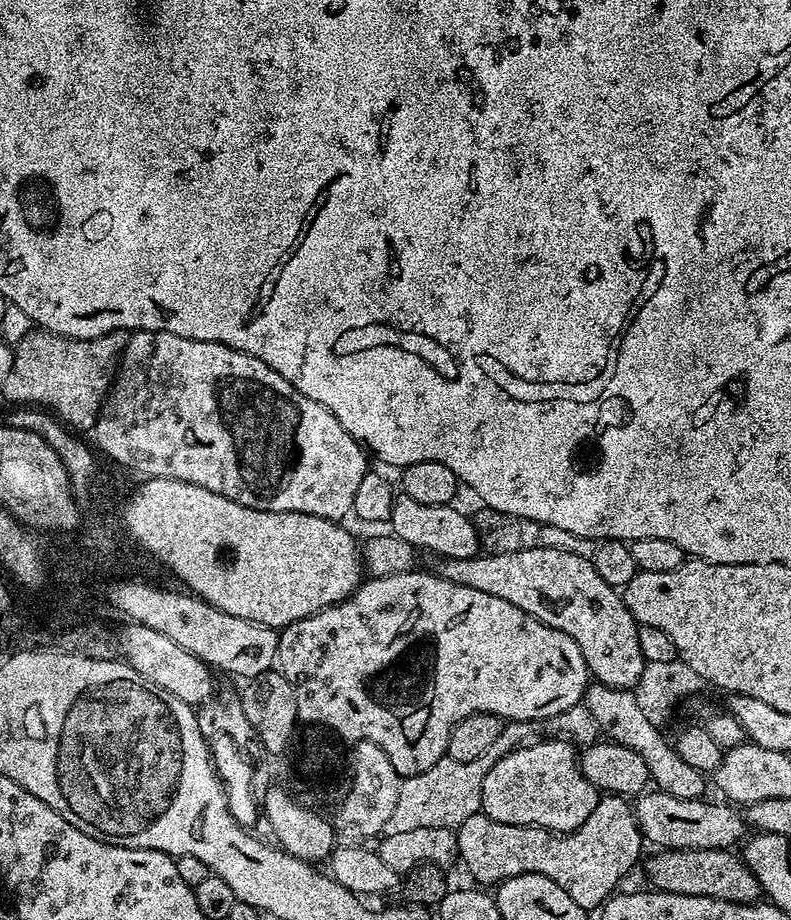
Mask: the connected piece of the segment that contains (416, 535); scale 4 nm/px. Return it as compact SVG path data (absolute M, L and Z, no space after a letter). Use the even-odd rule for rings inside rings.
M400 494L392 503L392 513L387 523L392 527L391 535L402 538L402 542L410 542L410 546L417 550L424 551L425 548L426 551L433 552L433 557L436 558L474 558L482 552L473 517L459 512L452 504L426 506L423 502L414 502L414 498Z

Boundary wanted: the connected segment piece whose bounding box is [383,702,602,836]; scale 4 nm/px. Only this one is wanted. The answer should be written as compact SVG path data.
M583 702L570 706L570 710L562 710L545 720L531 722L518 720L505 723L498 738L494 738L493 744L483 754L478 754L478 758L470 762L445 758L434 762L430 770L422 770L422 774L403 777L394 814L391 814L390 820L386 822L383 835L407 833L424 826L455 830L462 822L466 822L466 818L481 811L482 782L486 782L486 774L490 774L492 767L502 758L506 758L506 754L523 748L525 744L533 743L537 738L567 740L573 746L587 746L597 743L601 736L598 722L594 722L594 714L590 714L590 710Z

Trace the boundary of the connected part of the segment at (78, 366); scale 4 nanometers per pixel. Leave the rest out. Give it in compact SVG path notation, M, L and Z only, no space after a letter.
M34 330L22 343L15 345L13 369L5 382L2 396L9 400L12 406L31 406L43 410L57 420L63 422L69 429L84 434L84 431L95 429L96 420L100 416L100 408L112 389L112 382L120 366L120 359L128 345L129 333L108 332L93 340L71 340L68 336L58 336L47 330Z

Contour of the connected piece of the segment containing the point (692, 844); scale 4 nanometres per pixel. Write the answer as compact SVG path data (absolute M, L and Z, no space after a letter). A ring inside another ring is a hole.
M645 790L635 797L634 815L640 835L657 849L666 848L726 848L731 849L745 839L746 820L735 807L727 803L711 804L708 798L691 800L674 798L659 790Z

